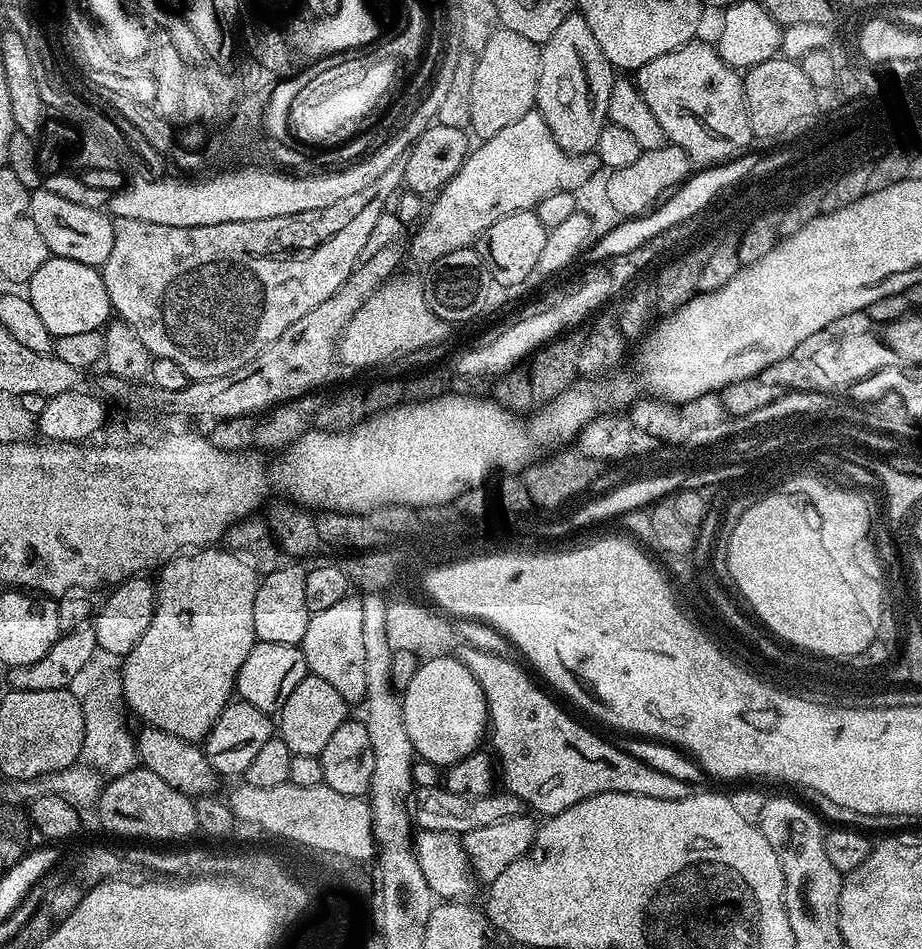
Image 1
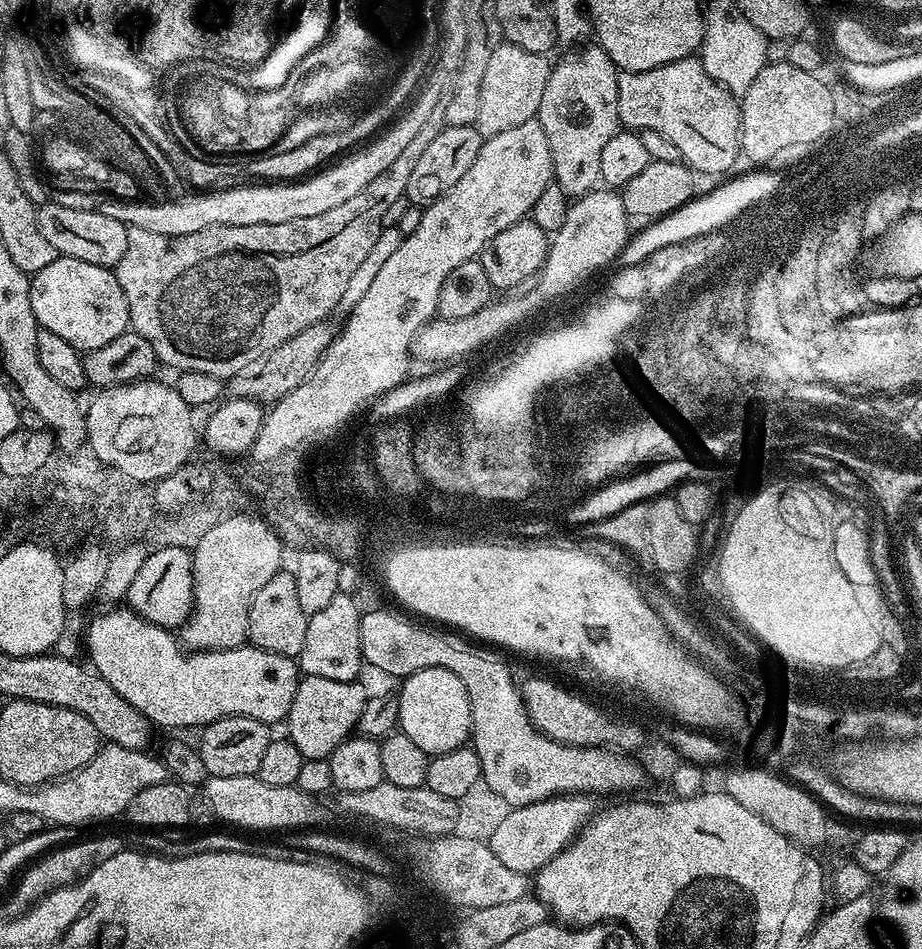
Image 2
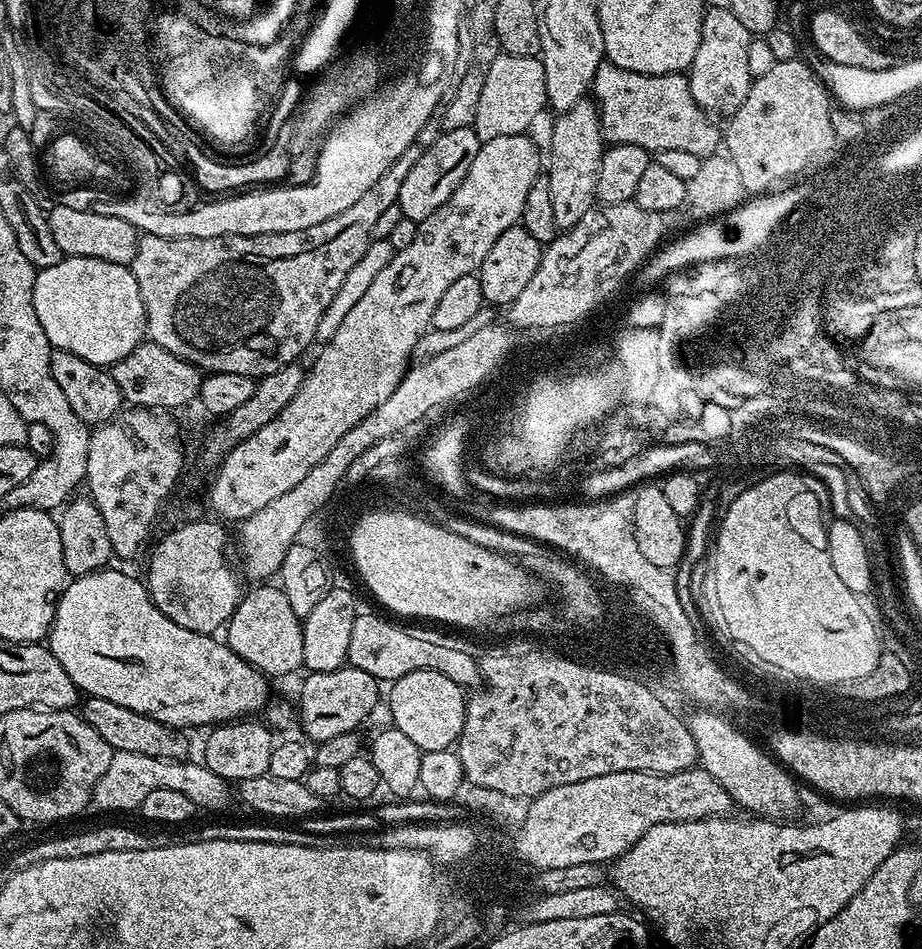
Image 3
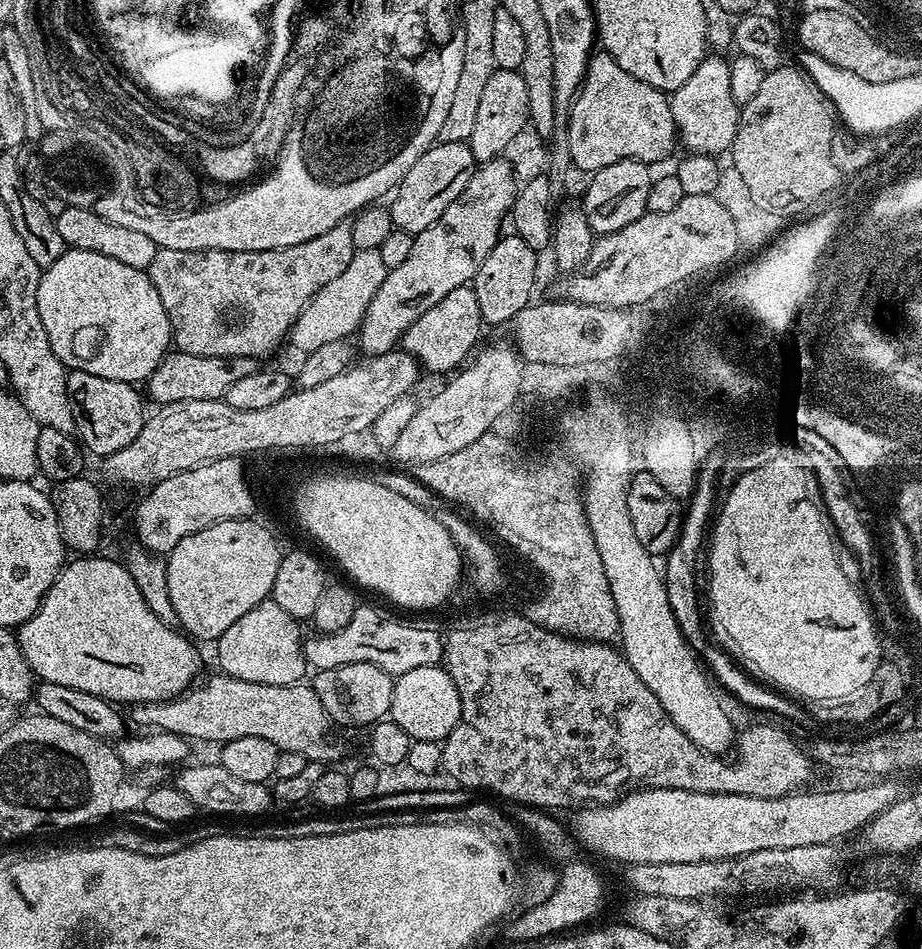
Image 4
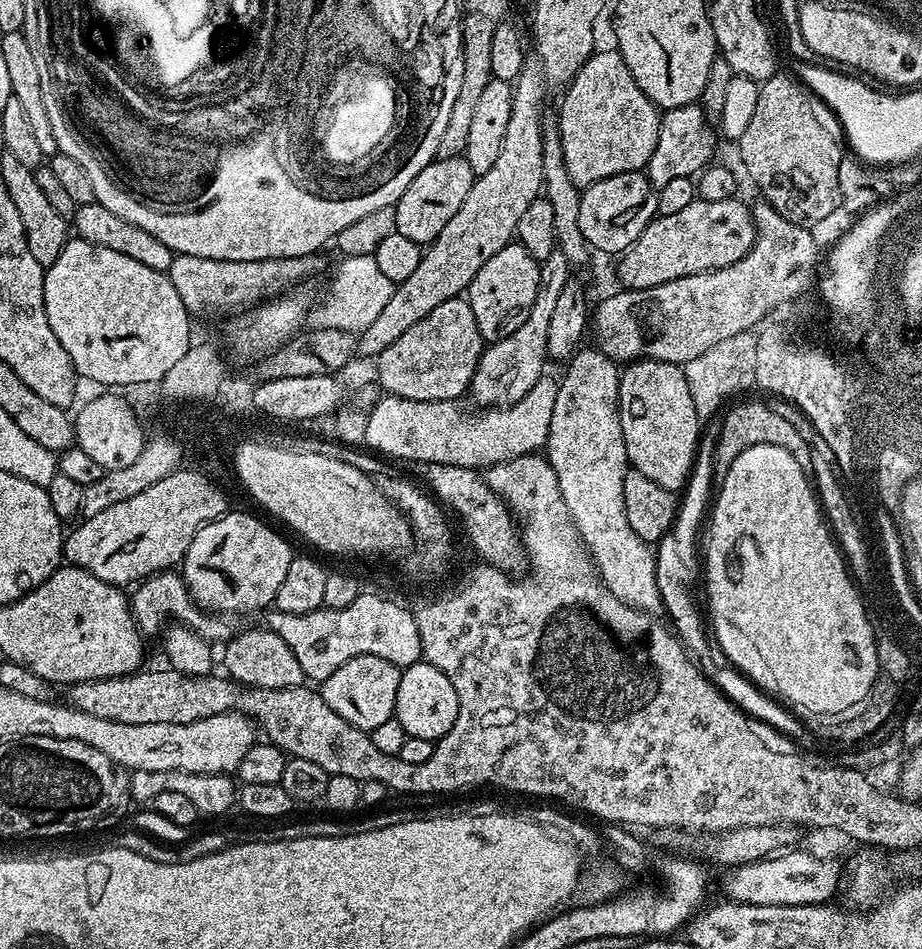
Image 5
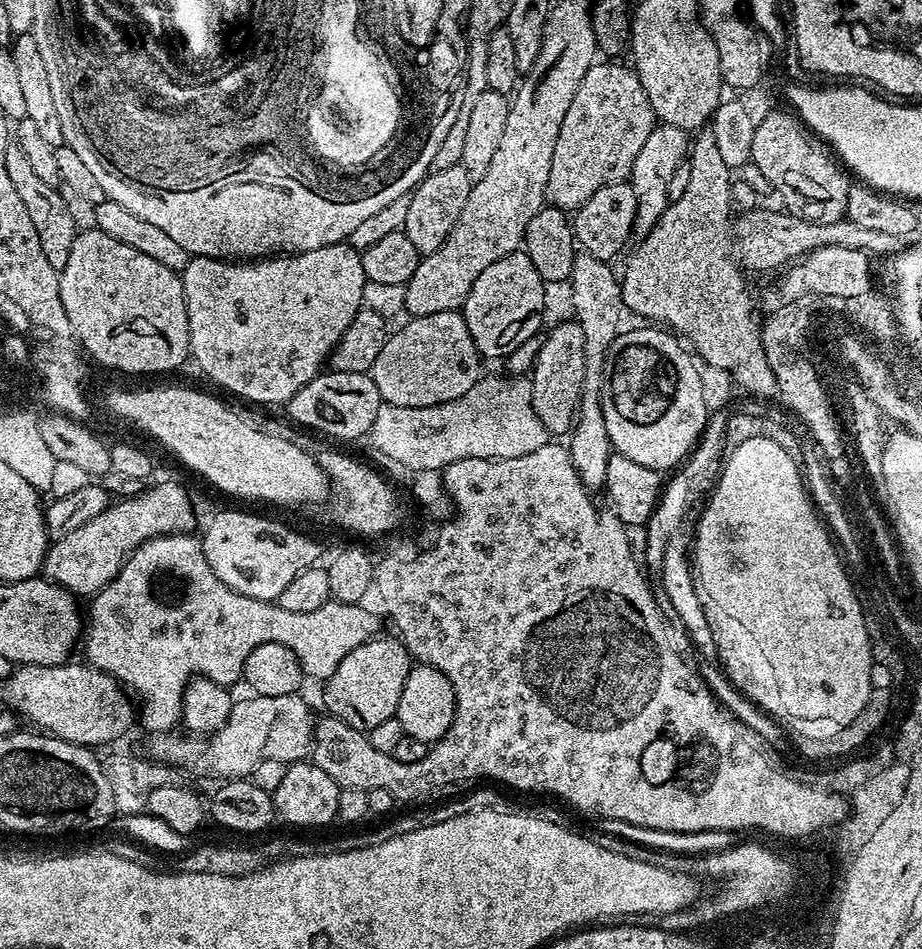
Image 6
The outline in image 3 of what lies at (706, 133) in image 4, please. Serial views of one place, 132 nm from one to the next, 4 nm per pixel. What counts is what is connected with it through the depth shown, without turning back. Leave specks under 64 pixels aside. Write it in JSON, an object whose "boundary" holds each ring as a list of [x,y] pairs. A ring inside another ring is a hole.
{"boundary":[[[725,5],[707,7],[702,18],[702,38],[698,42],[698,54],[694,54],[692,67],[687,69],[690,94],[694,94],[694,102],[709,114],[730,118],[746,102],[746,94],[750,94],[753,76],[750,74],[749,51],[753,40],[750,30],[734,18],[731,9]]]}

